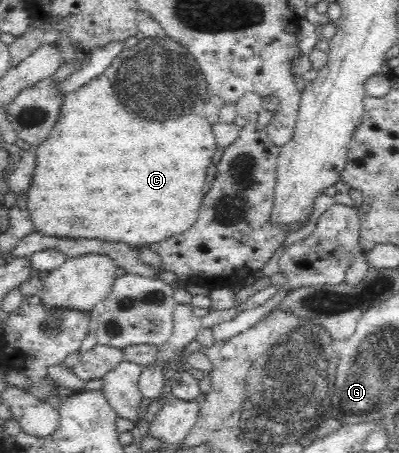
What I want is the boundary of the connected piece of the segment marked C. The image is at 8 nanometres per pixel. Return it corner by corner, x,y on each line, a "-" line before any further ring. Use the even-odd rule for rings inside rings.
165,35
163,38
155,36
138,40
137,44
117,54
101,74
91,78
90,82
69,93
61,102
57,122
55,122
48,139
33,150
36,158
36,167
26,203
35,230
45,236
99,239
103,242
125,242
131,247
147,247
149,245
153,246
161,240
171,238
171,236
180,235
188,228
191,228
192,224
195,224
197,220
199,209
203,202
203,186
205,186
207,168
209,168
211,158
213,158
213,154
215,154
218,147
216,136
212,129
213,124
209,123
207,119
207,114
211,109
207,103
207,81
199,63
195,61
189,50
185,46
181,46
176,40
-
155,100
159,100
161,108
155,108

